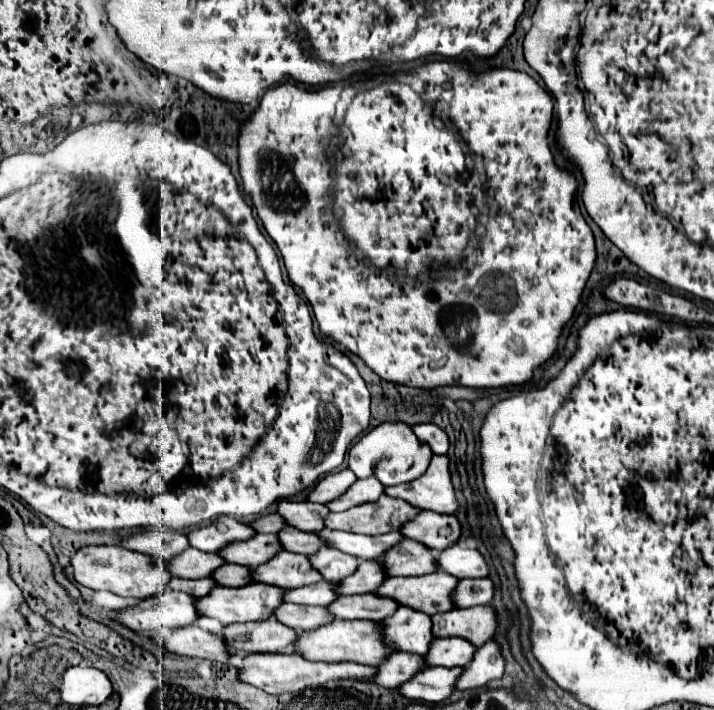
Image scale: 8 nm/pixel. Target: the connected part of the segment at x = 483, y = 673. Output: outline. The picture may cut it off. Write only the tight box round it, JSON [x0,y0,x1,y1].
[457,640,505,690]

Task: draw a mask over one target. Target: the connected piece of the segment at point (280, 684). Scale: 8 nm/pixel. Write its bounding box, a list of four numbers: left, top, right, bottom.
[239,654,377,694]

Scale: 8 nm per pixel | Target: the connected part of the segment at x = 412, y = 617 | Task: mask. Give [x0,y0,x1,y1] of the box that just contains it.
[381,606,437,654]

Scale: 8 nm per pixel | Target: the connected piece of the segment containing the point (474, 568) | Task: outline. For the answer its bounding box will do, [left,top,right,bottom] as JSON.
[437,544,489,578]

